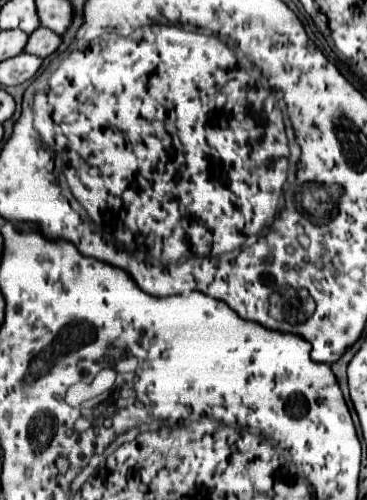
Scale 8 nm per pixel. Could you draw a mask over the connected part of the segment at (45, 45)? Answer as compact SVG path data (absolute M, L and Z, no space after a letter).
M37 28L31 36L29 36L29 42L25 46L25 52L29 54L37 54L41 58L47 58L51 56L61 44L61 36L49 28Z

